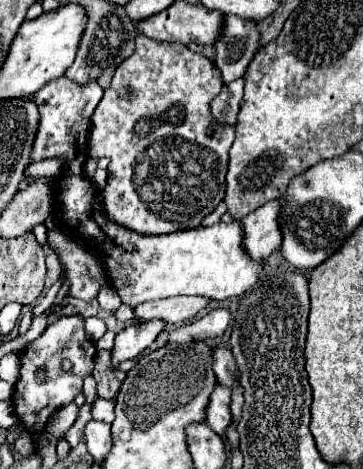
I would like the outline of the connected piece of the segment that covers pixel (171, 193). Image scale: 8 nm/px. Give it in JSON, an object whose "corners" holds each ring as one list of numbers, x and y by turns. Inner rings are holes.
{"corners":[[142,34,136,38,136,50,116,68,112,84,92,116,92,130,88,134,88,156,110,158,106,168,108,184,100,192,102,208,110,222,144,236,160,236,198,228,200,220,222,202,234,126,216,128,214,134,208,132,216,126,210,102,220,94,222,86,220,70,202,54,192,52,184,44,156,42]]}

